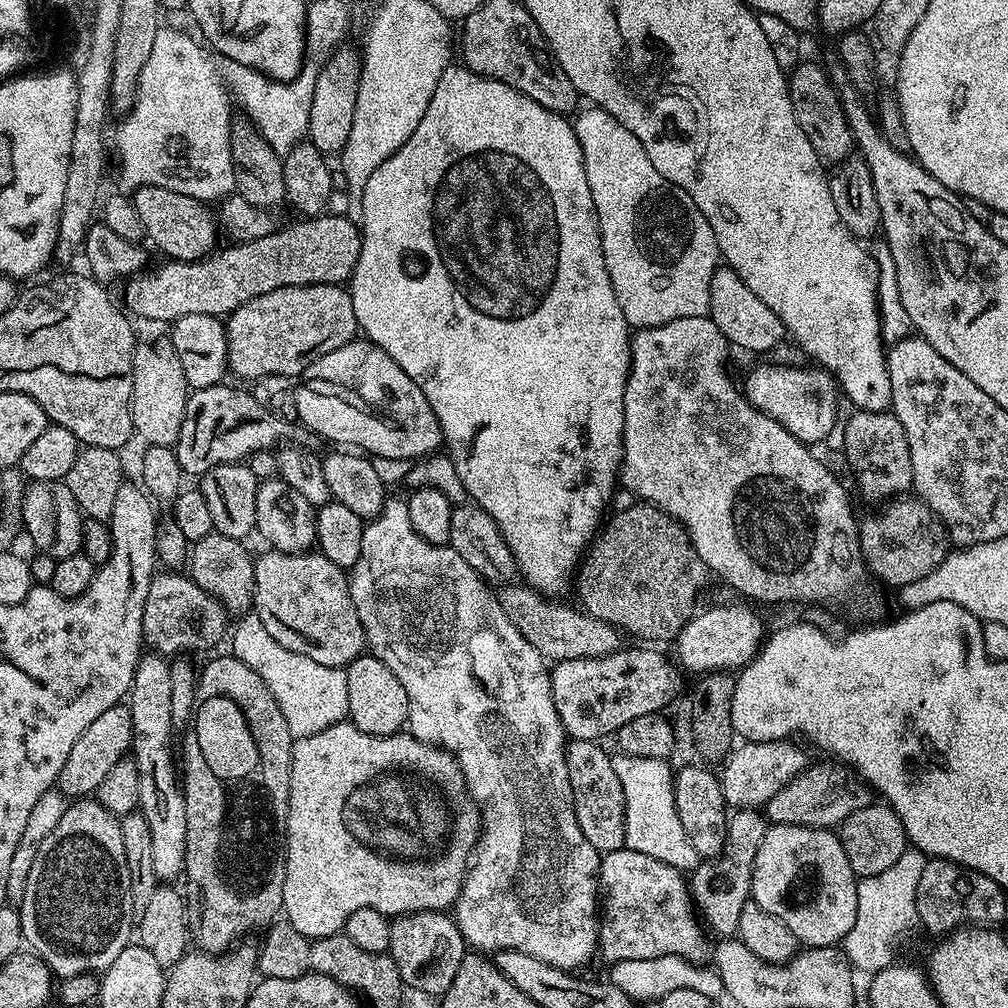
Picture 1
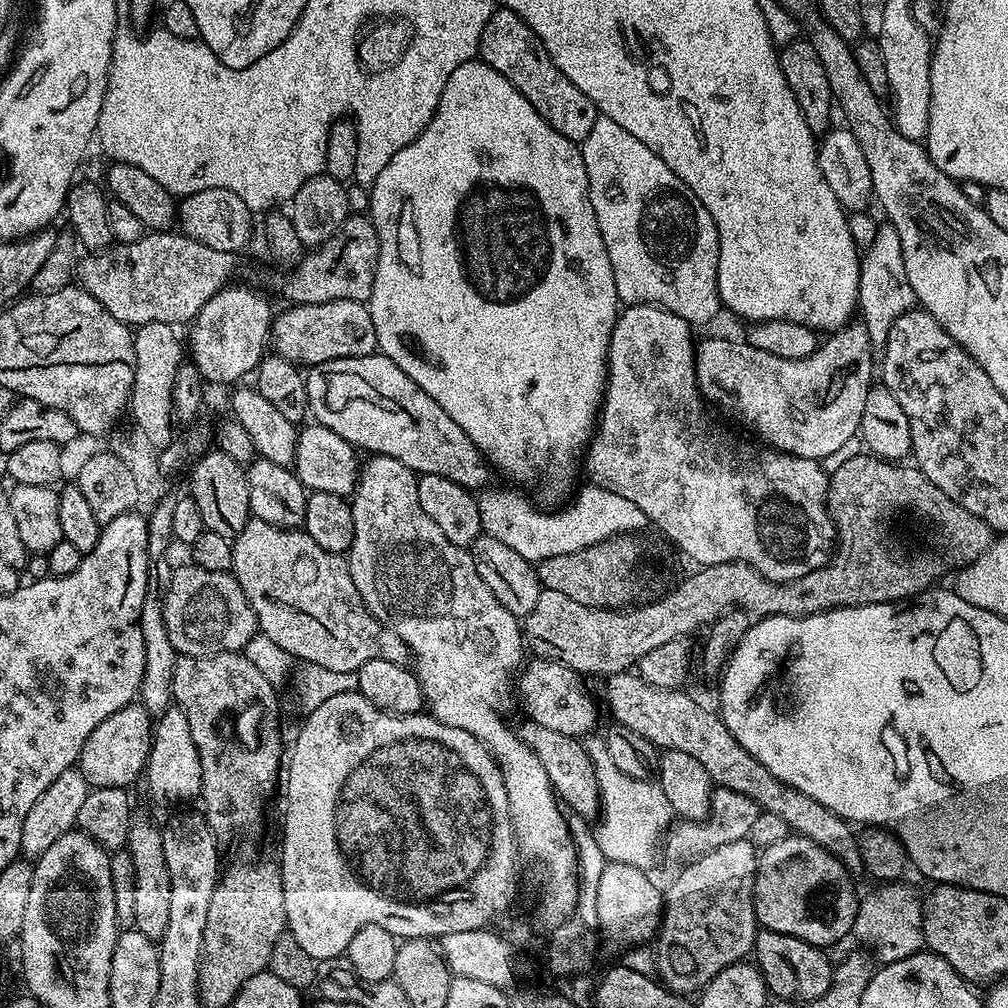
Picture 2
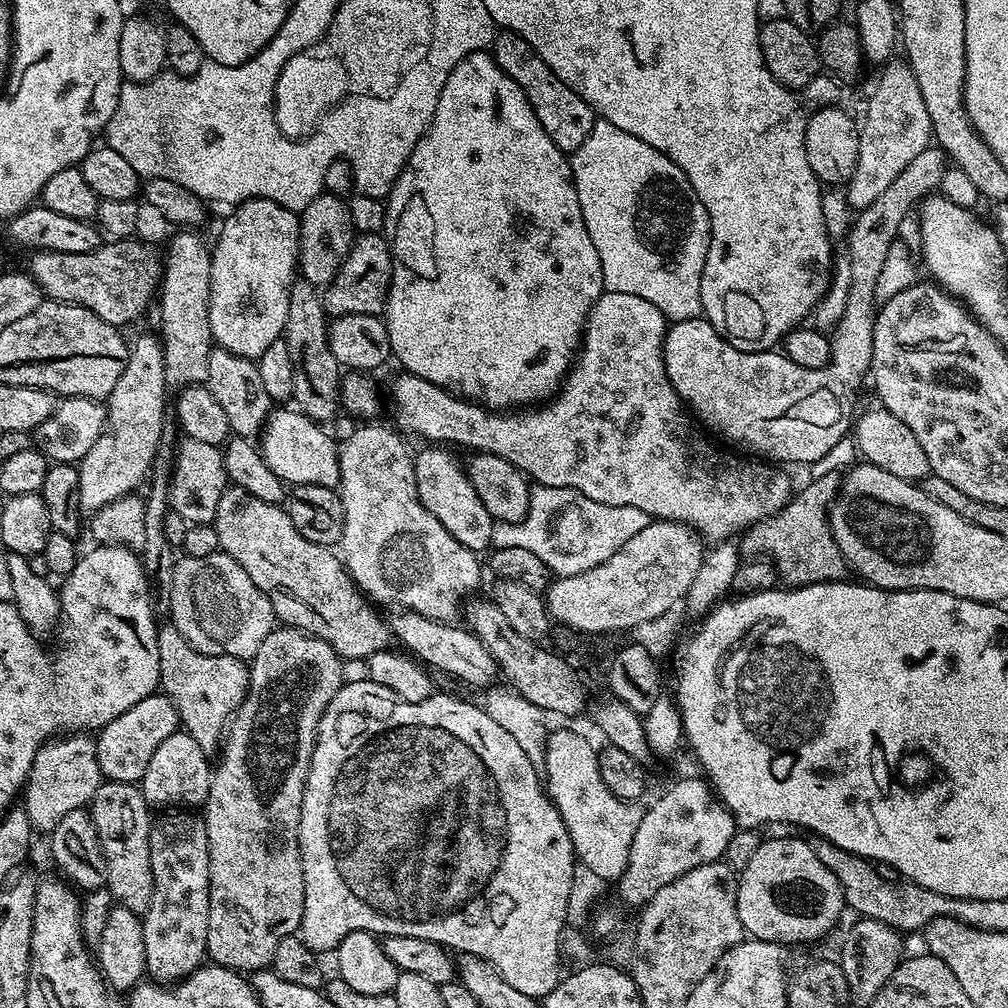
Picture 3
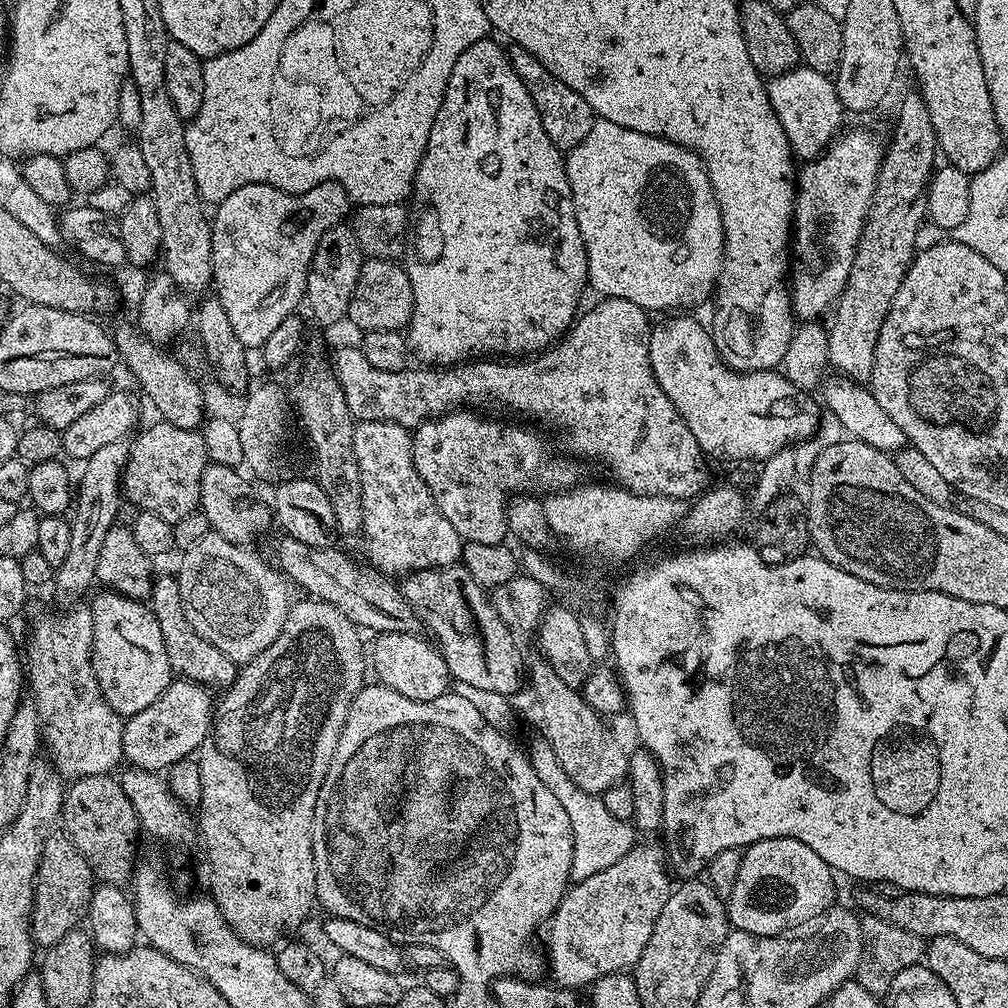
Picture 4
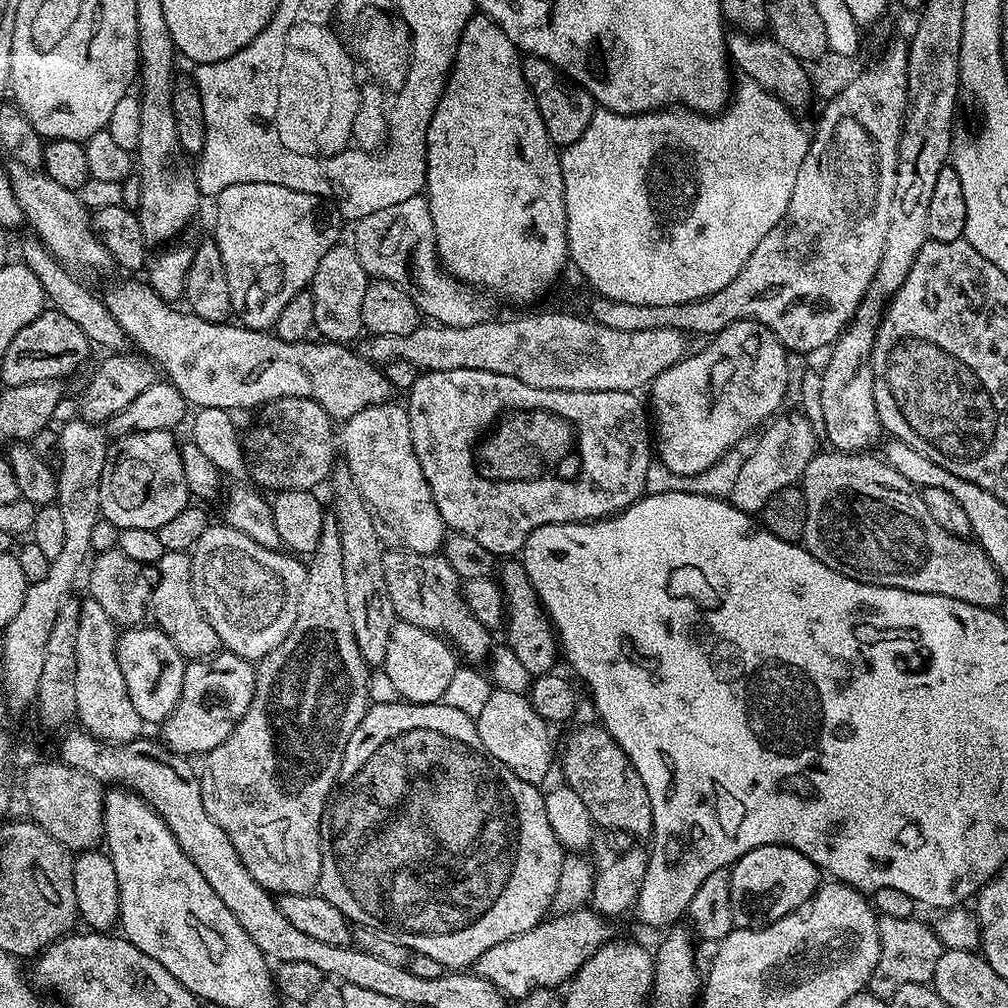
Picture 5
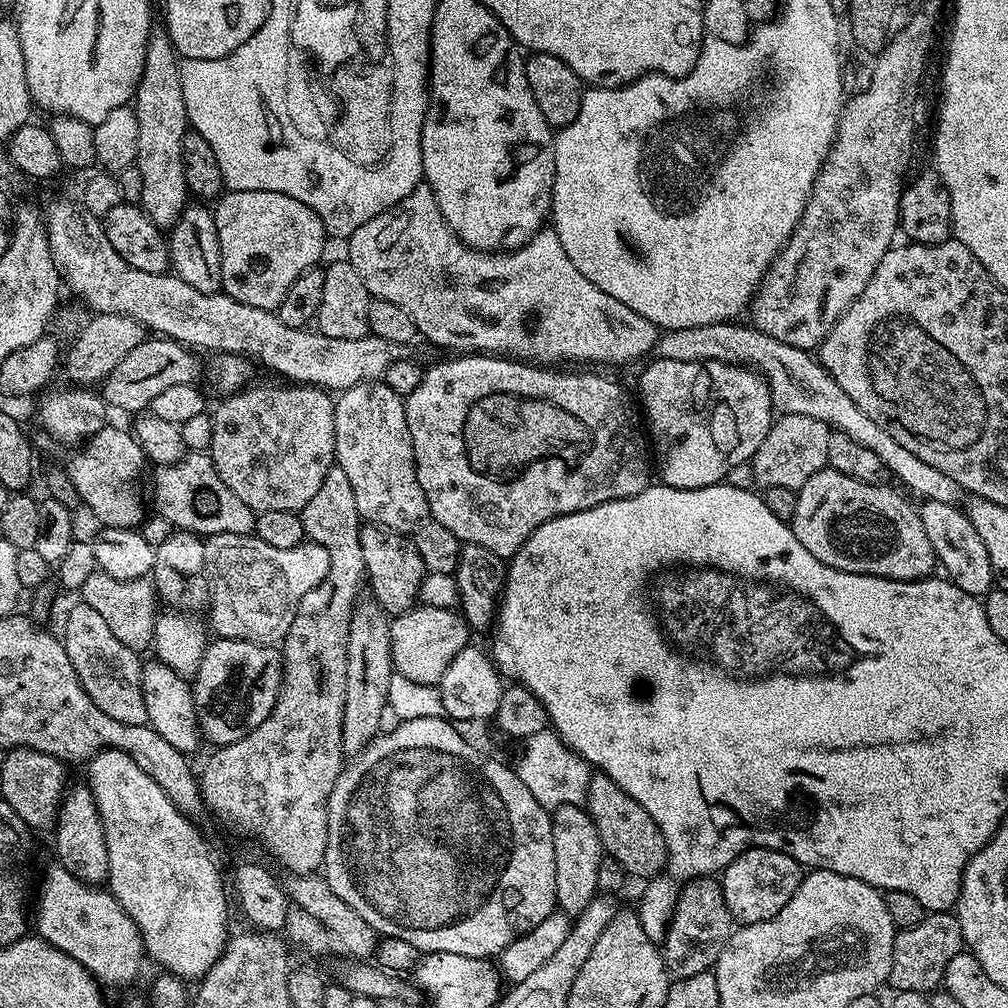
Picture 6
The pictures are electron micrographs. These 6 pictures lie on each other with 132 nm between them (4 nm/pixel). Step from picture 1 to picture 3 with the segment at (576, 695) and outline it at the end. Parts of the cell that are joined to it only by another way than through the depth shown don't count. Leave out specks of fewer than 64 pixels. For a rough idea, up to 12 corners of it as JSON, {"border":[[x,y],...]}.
{"border":[[417,612],[390,616],[393,637],[437,673],[487,690],[490,650],[467,627]]}

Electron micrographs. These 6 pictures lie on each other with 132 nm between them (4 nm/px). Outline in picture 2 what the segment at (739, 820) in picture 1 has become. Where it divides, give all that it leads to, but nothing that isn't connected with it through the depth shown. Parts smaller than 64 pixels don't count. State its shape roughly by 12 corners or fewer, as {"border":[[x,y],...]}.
{"border":[[758,849],[683,865],[663,893],[655,975],[699,993],[755,949]]}

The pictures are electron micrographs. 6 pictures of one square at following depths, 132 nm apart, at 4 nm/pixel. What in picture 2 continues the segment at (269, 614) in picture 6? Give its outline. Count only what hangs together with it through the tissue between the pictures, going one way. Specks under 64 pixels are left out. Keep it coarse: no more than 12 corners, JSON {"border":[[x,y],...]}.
{"border":[[173,567],[164,613],[180,656],[240,652],[256,615],[231,571]]}

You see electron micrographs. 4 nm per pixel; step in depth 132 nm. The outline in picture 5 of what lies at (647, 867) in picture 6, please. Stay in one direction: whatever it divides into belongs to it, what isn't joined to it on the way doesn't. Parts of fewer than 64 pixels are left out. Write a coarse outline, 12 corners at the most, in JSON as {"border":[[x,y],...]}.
{"border":[[601,725],[574,729],[563,781],[601,829],[649,837],[653,807]]}

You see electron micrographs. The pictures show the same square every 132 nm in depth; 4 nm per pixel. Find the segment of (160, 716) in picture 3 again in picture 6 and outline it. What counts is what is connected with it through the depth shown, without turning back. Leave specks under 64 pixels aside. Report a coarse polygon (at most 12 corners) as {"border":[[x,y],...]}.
{"border":[[216,638],[190,687],[200,735],[233,744],[274,710],[275,647]]}

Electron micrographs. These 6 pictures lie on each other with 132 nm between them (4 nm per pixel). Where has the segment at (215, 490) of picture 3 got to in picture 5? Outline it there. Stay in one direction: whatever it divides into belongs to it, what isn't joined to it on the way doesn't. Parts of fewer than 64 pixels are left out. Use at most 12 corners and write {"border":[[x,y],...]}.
{"border":[[169,430],[111,441],[100,515],[157,531],[189,507]]}

